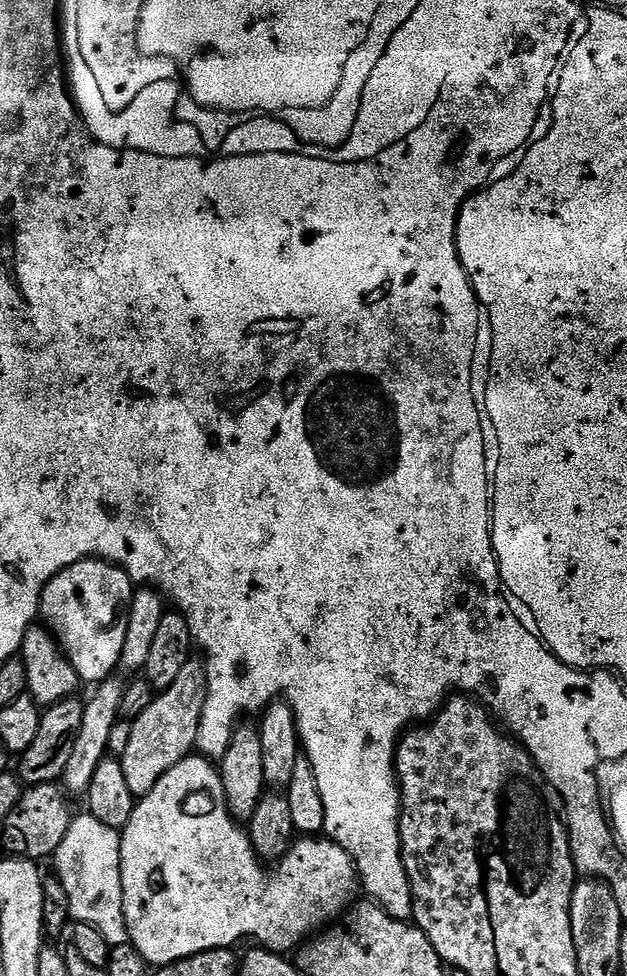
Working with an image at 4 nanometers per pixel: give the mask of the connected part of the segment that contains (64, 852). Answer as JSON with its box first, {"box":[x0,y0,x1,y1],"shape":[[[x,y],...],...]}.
{"box":[55,814,126,942],"shape":[[[90,814],[83,815],[73,819],[70,830],[66,830],[66,838],[55,845],[56,872],[60,875],[60,884],[64,887],[64,896],[68,899],[73,921],[91,922],[109,942],[116,942],[126,932],[121,923],[124,918],[120,877],[121,833],[98,822],[98,818]]]}

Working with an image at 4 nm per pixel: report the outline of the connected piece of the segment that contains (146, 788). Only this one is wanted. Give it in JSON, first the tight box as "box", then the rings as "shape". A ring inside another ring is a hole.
{"box":[119,658,208,798],"shape":[[[192,658],[184,664],[170,687],[161,691],[142,714],[131,721],[130,742],[126,742],[124,755],[119,757],[126,786],[132,795],[143,798],[178,762],[193,755],[198,738],[198,726],[204,703],[208,697],[208,679],[203,663]]]}

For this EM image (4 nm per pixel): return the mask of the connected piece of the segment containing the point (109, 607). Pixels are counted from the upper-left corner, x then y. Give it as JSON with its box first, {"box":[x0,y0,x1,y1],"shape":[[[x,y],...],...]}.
{"box":[39,560,134,686],"shape":[[[80,560],[56,575],[40,595],[39,619],[50,629],[85,685],[96,686],[120,668],[134,585],[119,564]]]}

